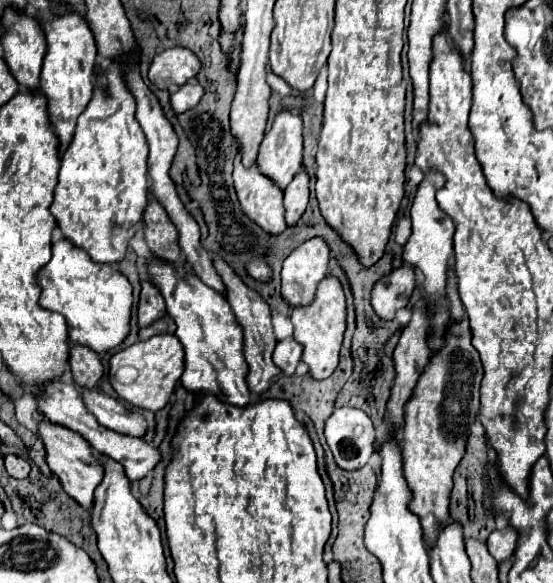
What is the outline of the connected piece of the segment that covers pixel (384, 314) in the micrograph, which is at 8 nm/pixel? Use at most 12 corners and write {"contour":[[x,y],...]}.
{"contour":[[404,265],[380,279],[372,307],[380,319],[410,303],[414,269]]}

